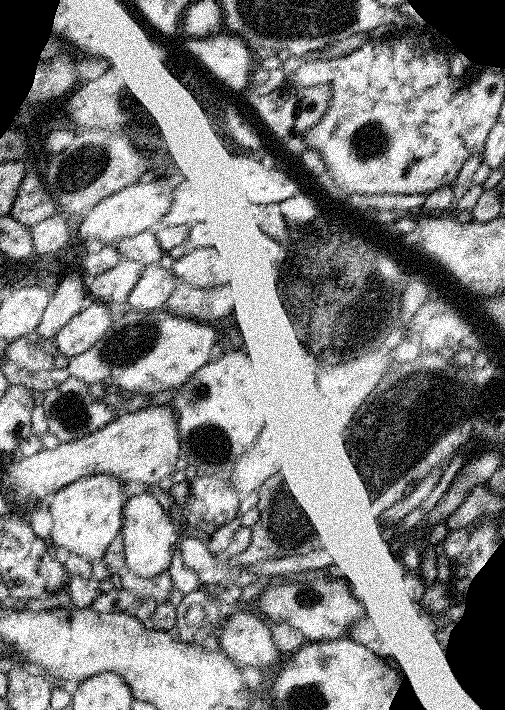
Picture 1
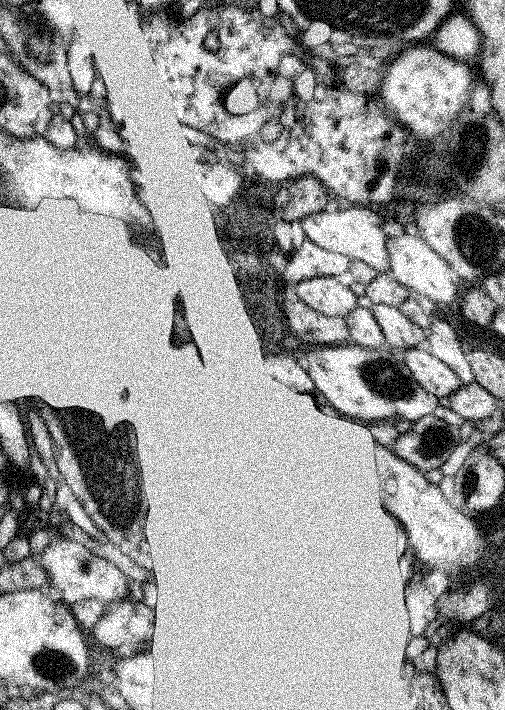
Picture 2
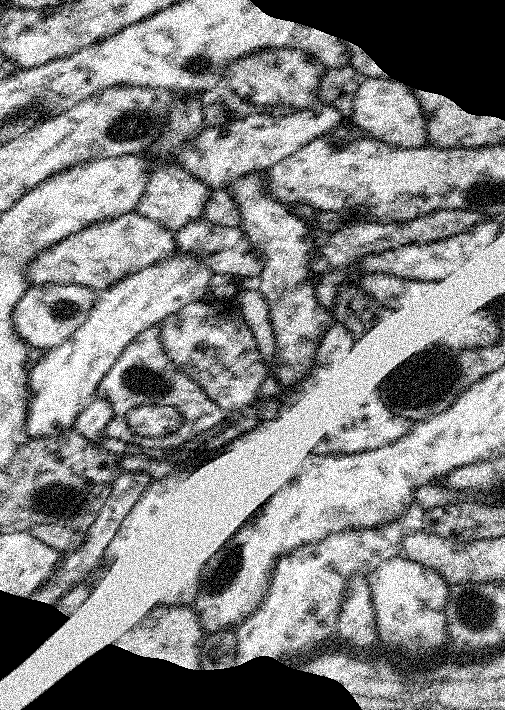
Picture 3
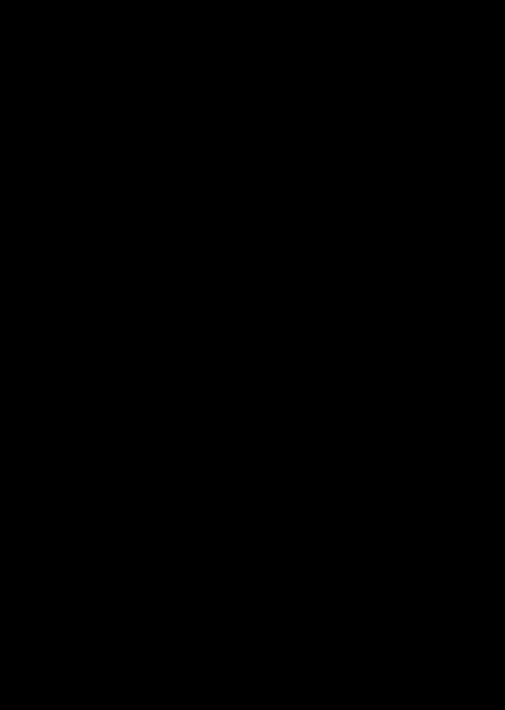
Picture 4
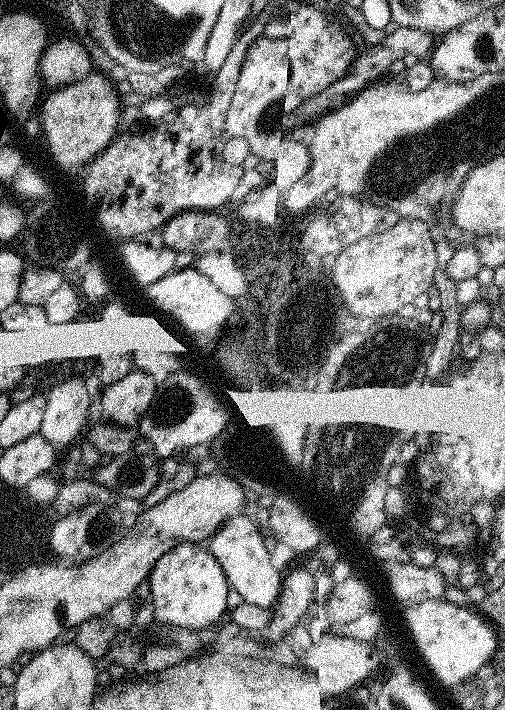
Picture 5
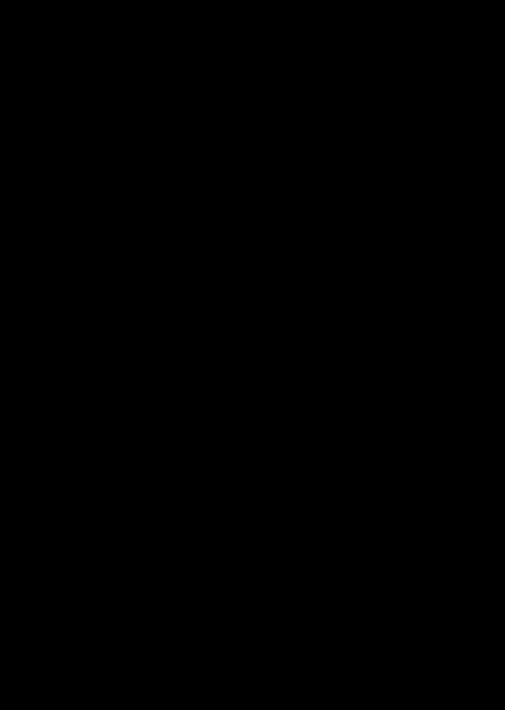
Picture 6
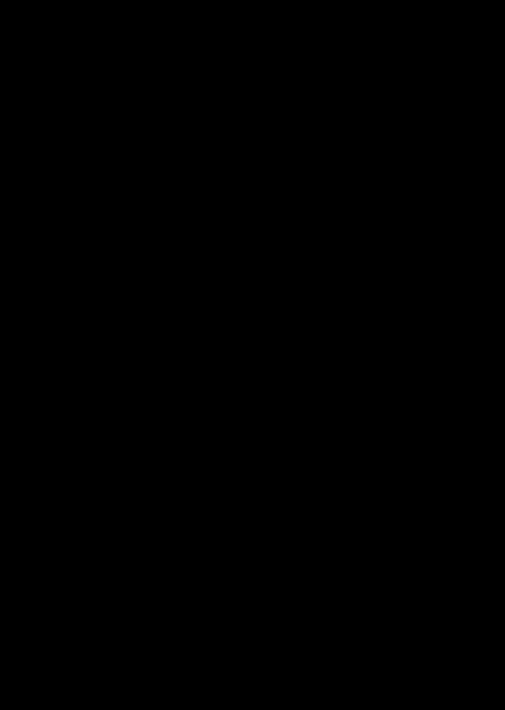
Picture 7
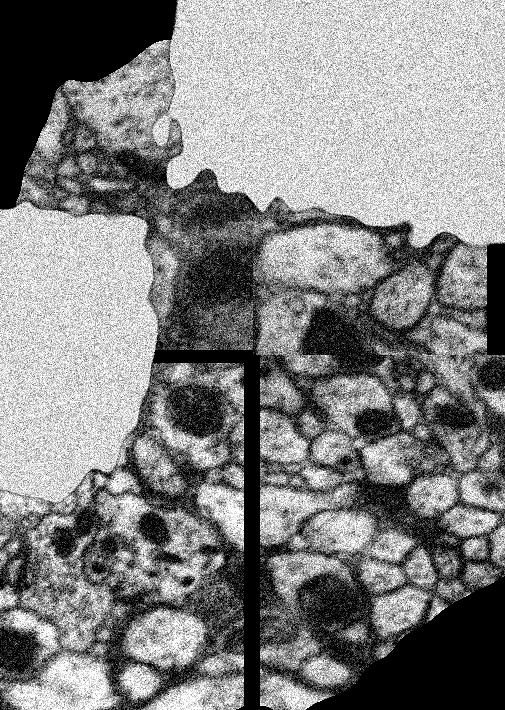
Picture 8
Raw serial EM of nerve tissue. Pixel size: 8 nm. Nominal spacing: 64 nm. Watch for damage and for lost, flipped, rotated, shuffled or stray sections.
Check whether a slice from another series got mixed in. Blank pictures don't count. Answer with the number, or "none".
3

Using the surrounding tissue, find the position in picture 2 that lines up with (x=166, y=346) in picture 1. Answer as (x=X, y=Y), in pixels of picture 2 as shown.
(x=346, y=371)

